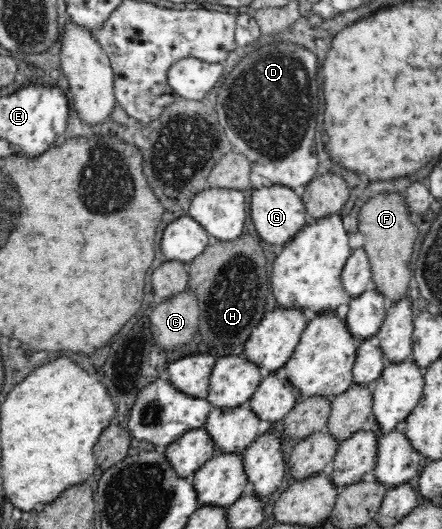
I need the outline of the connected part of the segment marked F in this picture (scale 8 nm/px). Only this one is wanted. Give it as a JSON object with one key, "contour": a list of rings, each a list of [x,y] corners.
{"contour":[[[375,195],[360,209],[358,229],[363,235],[364,244],[362,248],[367,253],[370,262],[373,286],[380,291],[380,294],[384,295],[384,299],[389,304],[396,304],[408,297],[406,290],[412,279],[412,275],[410,275],[410,259],[412,259],[416,237],[418,237],[418,229],[414,225],[414,219],[409,217],[410,213],[407,210],[407,204],[404,205],[402,195]]]}

